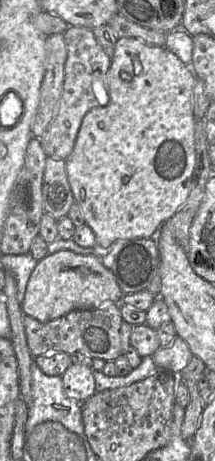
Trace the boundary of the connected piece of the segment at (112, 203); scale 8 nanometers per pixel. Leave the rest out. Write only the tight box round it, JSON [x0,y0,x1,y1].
[66,38,196,251]

